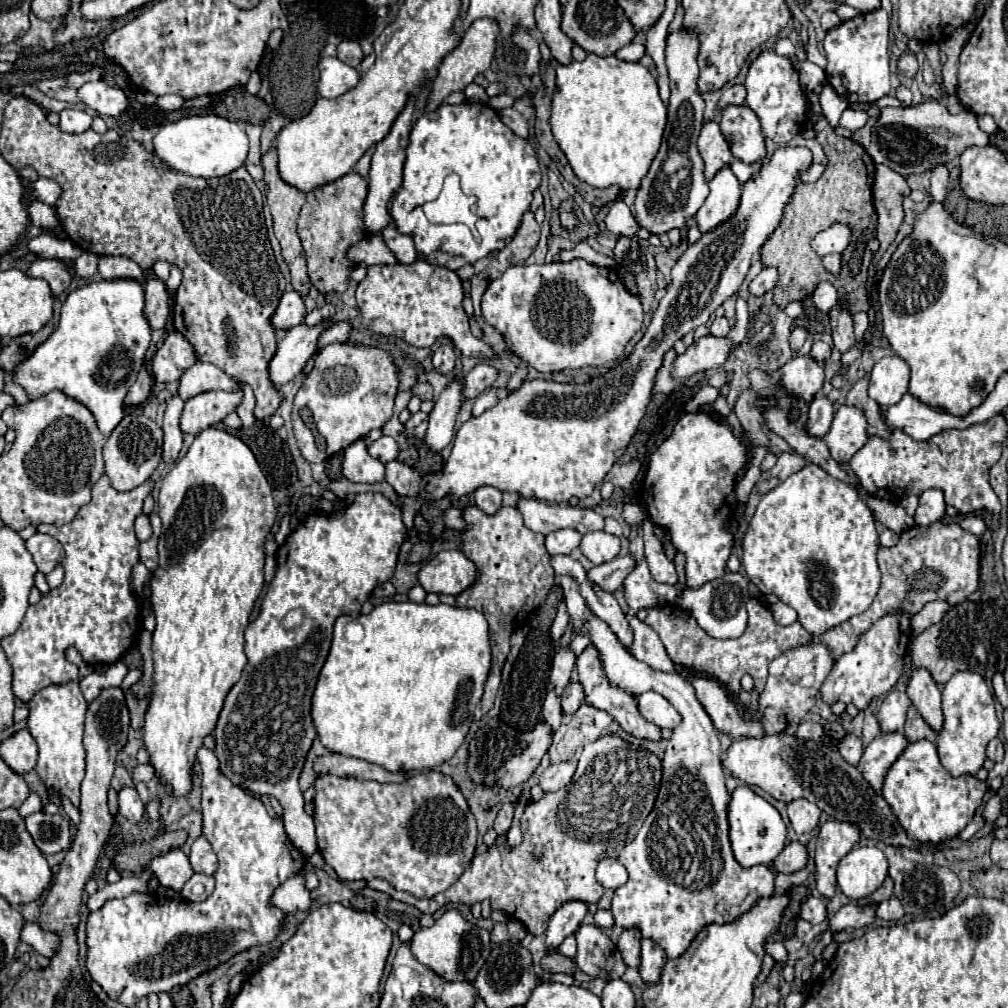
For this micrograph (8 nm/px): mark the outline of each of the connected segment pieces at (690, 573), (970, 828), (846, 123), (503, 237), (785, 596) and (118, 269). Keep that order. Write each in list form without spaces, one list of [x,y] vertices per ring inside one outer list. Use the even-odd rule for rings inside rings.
[[[690,412],[674,424],[670,436],[650,458],[642,500],[650,520],[666,528],[674,548],[686,554],[686,584],[690,588],[700,588],[724,574],[734,546],[734,536],[724,530],[724,522],[736,510],[734,480],[746,468],[746,456],[744,442],[732,434],[728,424],[720,424],[708,414]]]
[[[976,812],[976,816],[972,818],[972,822],[962,830],[962,834],[960,834],[960,840],[964,840],[964,842],[968,842],[980,828],[984,826],[984,818],[980,816],[980,812]]]
[[[846,108],[846,110],[842,112],[842,116],[840,116],[840,126],[844,126],[844,128],[848,128],[848,130],[854,132],[854,130],[862,128],[862,126],[866,124],[866,120],[868,120],[868,114],[866,114],[866,112]]]
[[[480,102],[444,104],[436,112],[422,114],[410,132],[410,142],[406,146],[406,162],[403,166],[402,188],[398,190],[398,194],[402,192],[402,196],[394,198],[390,214],[392,214],[396,230],[400,230],[400,234],[412,236],[420,260],[458,270],[466,264],[474,264],[476,260],[480,260],[496,250],[502,250],[514,238],[514,234],[522,222],[522,214],[530,208],[532,192],[538,186],[540,186],[540,168],[538,168],[534,148],[524,138],[516,136],[506,124],[502,124],[502,120],[494,108],[490,108],[488,104],[480,104]],[[452,172],[456,172],[460,176],[462,192],[466,196],[476,196],[476,200],[480,200],[476,206],[476,214],[488,216],[488,244],[484,244],[478,236],[468,234],[466,228],[462,228],[464,232],[460,232],[460,230],[450,232],[450,226],[446,226],[446,224],[432,224],[432,222],[428,222],[428,218],[424,216],[422,210],[416,210],[418,206],[426,204],[428,200],[438,198],[444,178]]]
[[[808,462],[800,472],[794,472],[780,486],[776,486],[774,490],[770,490],[768,494],[762,496],[762,500],[760,500],[752,520],[750,520],[750,526],[748,526],[746,534],[744,534],[744,540],[742,540],[742,564],[744,564],[744,570],[746,570],[748,578],[760,588],[762,594],[778,596],[784,604],[792,606],[798,612],[798,622],[810,634],[822,634],[822,632],[842,624],[844,620],[848,620],[848,618],[852,618],[856,614],[862,614],[872,604],[872,600],[874,600],[874,596],[876,596],[876,592],[880,588],[880,568],[876,564],[876,550],[878,550],[878,532],[876,532],[874,516],[868,510],[868,506],[860,500],[858,492],[852,486],[848,486],[848,484],[832,478],[830,474],[826,474],[820,466]]]
[[[102,256],[98,262],[98,272],[104,280],[116,280],[116,278],[132,278],[138,280],[140,284],[146,282],[142,268],[132,262],[130,258],[116,258],[116,256]]]

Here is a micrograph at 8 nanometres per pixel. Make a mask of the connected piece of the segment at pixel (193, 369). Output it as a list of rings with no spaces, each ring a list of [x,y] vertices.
[[[196,362],[190,366],[182,378],[180,378],[180,388],[178,394],[182,400],[188,400],[196,396],[198,392],[208,392],[208,390],[232,390],[236,382],[224,374],[218,366],[210,362]]]

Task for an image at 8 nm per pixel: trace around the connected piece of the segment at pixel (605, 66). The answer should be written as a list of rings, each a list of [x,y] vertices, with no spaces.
[[[588,54],[582,62],[572,60],[568,66],[556,64],[556,92],[552,98],[552,134],[566,154],[574,174],[592,188],[620,186],[622,190],[638,190],[640,180],[648,174],[658,154],[662,132],[666,126],[666,106],[658,94],[658,84],[648,68],[638,62],[624,62],[616,56]]]

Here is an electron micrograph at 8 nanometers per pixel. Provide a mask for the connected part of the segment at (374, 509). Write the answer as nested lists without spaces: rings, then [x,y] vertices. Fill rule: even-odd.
[[[368,492],[368,494],[356,494],[354,502],[348,504],[346,508],[340,508],[338,512],[334,514],[320,514],[320,512],[312,512],[308,514],[304,520],[300,520],[300,524],[290,532],[290,536],[286,538],[286,542],[278,548],[276,552],[276,574],[272,578],[272,582],[268,584],[268,590],[266,590],[266,596],[262,600],[262,610],[258,614],[256,620],[252,620],[248,626],[246,626],[246,656],[248,656],[248,664],[244,666],[244,672],[242,672],[242,678],[232,686],[232,690],[228,692],[226,696],[226,702],[224,702],[224,708],[220,712],[220,718],[218,718],[218,724],[216,724],[216,730],[214,730],[214,738],[216,738],[216,754],[218,754],[218,760],[220,760],[220,768],[222,772],[238,786],[262,796],[276,796],[284,808],[284,818],[288,820],[288,828],[286,828],[286,834],[288,838],[292,840],[292,844],[306,856],[314,854],[316,852],[316,832],[314,832],[314,820],[312,816],[308,816],[304,812],[304,798],[302,798],[302,792],[298,788],[298,776],[300,776],[300,770],[304,766],[304,758],[312,746],[312,740],[316,738],[316,730],[312,728],[312,716],[310,716],[310,708],[312,708],[312,692],[314,692],[314,686],[316,686],[316,680],[318,680],[318,674],[320,674],[320,668],[328,656],[328,650],[330,650],[330,642],[332,642],[332,628],[334,628],[334,622],[338,616],[342,614],[350,614],[350,616],[358,616],[360,614],[360,608],[362,604],[370,598],[372,590],[390,580],[392,574],[394,574],[394,568],[396,568],[396,560],[398,560],[398,552],[400,552],[400,546],[402,542],[406,540],[406,526],[402,522],[402,510],[392,504],[386,496],[378,494],[378,492]],[[292,610],[292,624],[288,626],[286,624],[286,614]]]

